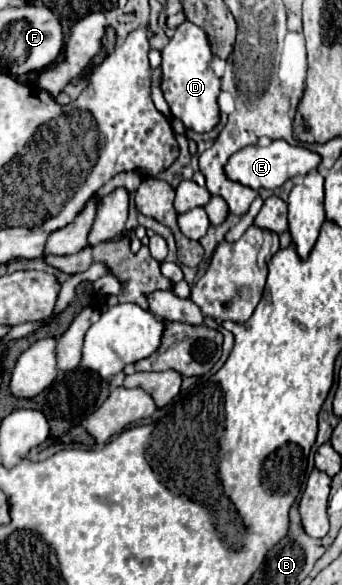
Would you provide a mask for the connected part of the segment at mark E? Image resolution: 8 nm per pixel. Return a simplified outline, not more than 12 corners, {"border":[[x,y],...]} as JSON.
{"border":[[286,140],[246,146],[228,164],[230,180],[280,188],[316,170],[318,152]]}

